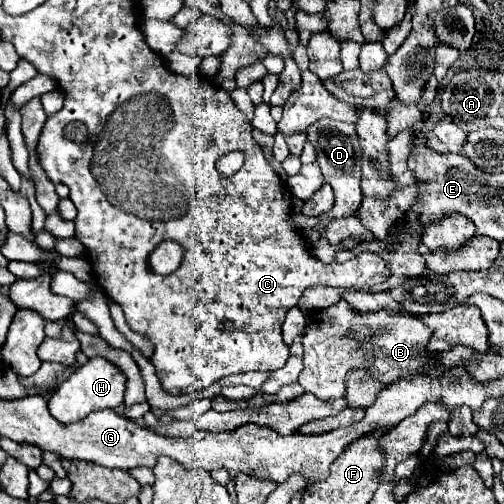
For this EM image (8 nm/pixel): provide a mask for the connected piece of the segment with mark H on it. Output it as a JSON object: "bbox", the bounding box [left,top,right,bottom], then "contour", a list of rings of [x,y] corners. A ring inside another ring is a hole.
{"bbox":[48,358,124,424],"contour":[[[92,358],[78,372],[74,372],[60,388],[48,394],[48,410],[58,422],[72,424],[94,410],[118,408],[122,406],[124,398],[124,382],[124,374],[120,374],[120,370],[114,364],[110,364],[104,358]]]}

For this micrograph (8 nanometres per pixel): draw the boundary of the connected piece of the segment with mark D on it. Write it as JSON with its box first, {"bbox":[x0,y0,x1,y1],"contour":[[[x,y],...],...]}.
{"bbox":[298,118,364,230],"contour":[[[320,118],[320,122],[314,122],[312,126],[308,126],[306,134],[308,134],[308,142],[316,148],[316,154],[318,154],[316,162],[322,168],[322,176],[334,188],[334,196],[336,196],[334,208],[328,214],[324,214],[320,218],[298,216],[298,226],[302,226],[304,230],[306,228],[310,230],[310,228],[326,224],[326,222],[330,222],[334,218],[354,214],[364,196],[362,196],[362,190],[360,190],[360,176],[362,176],[360,174],[360,158],[362,158],[362,150],[360,150],[354,126],[346,124],[346,122],[336,122],[332,118]]]}

